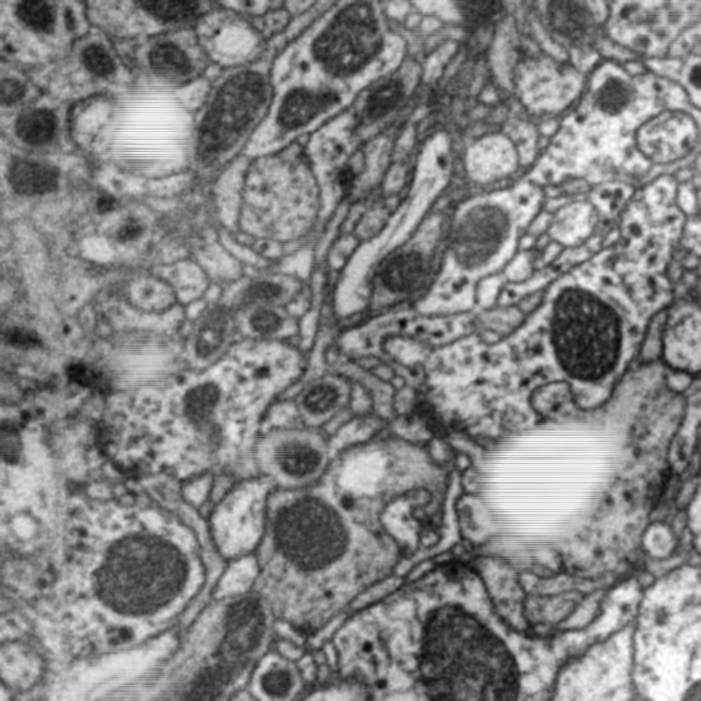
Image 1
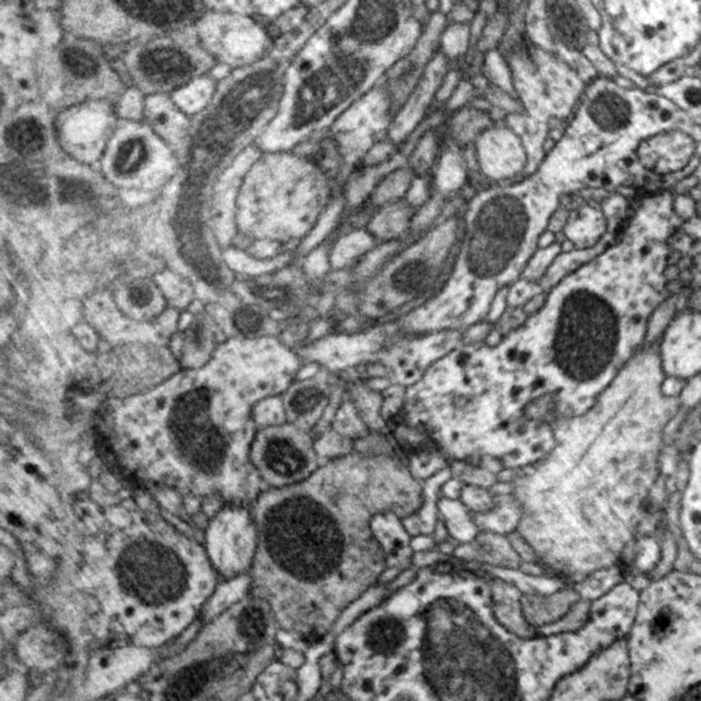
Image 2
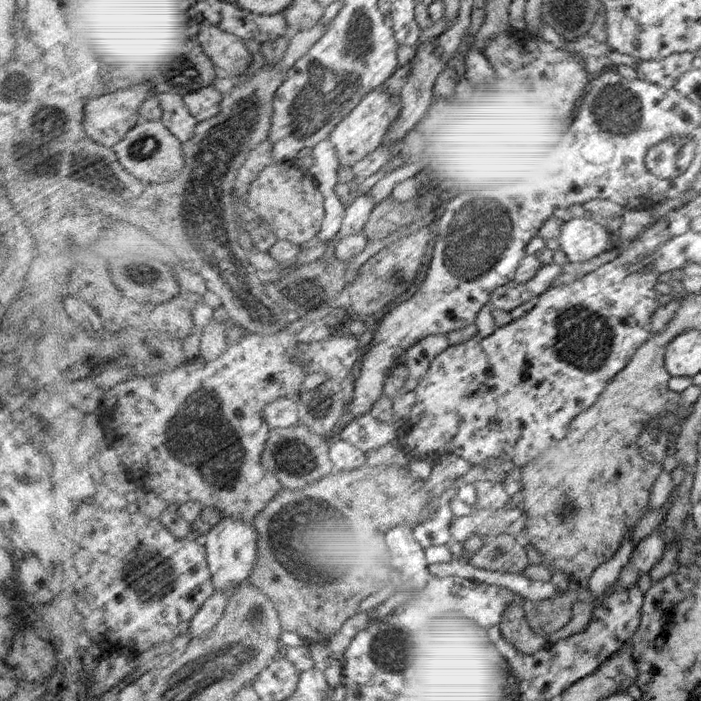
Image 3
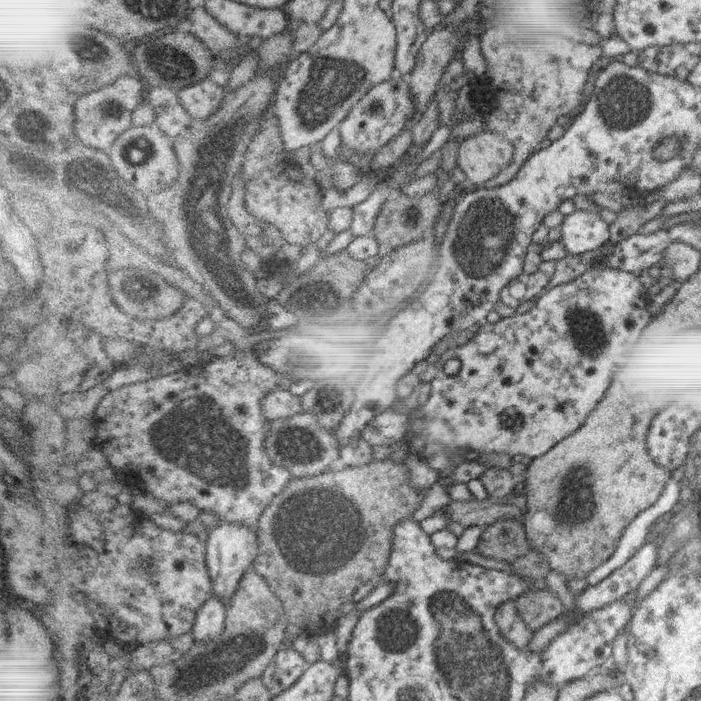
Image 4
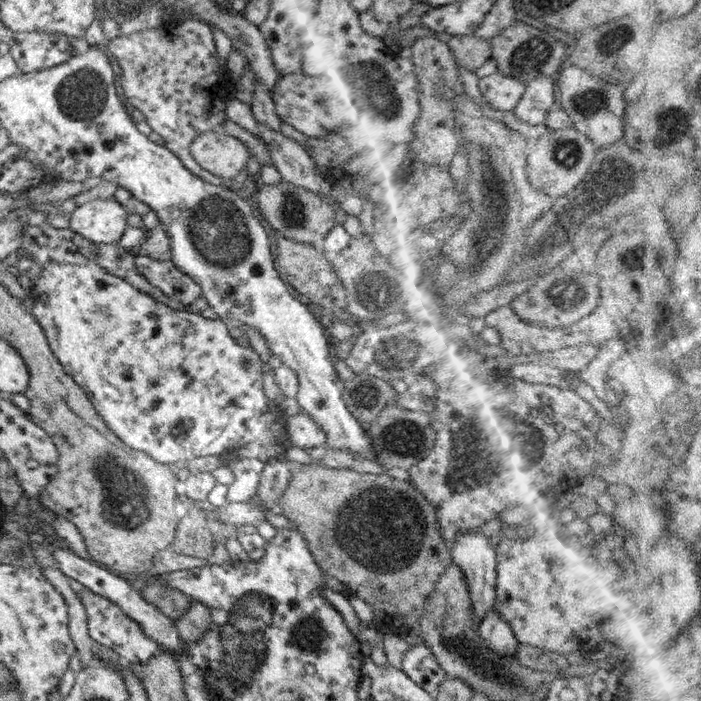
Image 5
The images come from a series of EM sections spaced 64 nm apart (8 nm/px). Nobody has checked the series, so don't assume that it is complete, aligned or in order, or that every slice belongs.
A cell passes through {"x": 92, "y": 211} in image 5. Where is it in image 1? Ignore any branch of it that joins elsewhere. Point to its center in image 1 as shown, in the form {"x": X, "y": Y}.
{"x": 572, "y": 226}

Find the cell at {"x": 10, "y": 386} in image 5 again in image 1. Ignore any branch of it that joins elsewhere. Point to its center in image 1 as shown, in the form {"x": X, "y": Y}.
{"x": 689, "y": 345}

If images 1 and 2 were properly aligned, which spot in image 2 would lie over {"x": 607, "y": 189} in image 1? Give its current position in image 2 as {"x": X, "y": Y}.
{"x": 610, "y": 194}

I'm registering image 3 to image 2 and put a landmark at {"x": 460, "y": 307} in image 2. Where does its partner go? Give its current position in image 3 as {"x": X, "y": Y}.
{"x": 446, "y": 306}

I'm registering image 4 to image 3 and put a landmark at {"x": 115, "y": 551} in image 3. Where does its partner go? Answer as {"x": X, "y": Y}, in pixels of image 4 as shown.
{"x": 108, "y": 545}

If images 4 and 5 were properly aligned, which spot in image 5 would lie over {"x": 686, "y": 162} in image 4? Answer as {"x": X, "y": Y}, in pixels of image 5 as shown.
{"x": 12, "y": 149}

